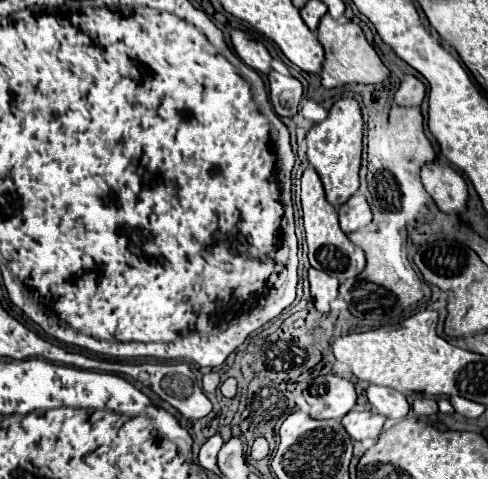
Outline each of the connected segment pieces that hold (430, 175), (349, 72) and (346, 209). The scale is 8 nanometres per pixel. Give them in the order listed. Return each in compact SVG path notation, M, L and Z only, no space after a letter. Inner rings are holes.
M439 162L425 164L421 168L421 182L441 212L461 214L467 210L467 182L451 166L441 166Z
M325 14L319 22L317 38L325 48L325 62L323 62L323 72L321 72L321 84L325 88L345 86L345 84L353 84L353 82L381 84L389 78L389 68L381 62L377 52L373 50L373 46L365 40L365 34L357 24L353 24L353 22L339 24L329 14Z
M355 194L339 208L339 224L345 234L351 234L371 222L371 210L363 194Z

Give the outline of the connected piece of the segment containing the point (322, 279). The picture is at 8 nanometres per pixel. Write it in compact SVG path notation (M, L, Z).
M309 268L309 284L311 284L311 296L315 302L315 308L319 312L329 312L329 304L337 298L339 280L321 270Z

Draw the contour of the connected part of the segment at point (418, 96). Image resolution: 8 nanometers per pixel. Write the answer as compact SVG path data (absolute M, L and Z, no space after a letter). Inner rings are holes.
M405 76L395 94L395 104L401 104L403 108L407 106L419 108L423 98L425 98L425 86L421 84L421 80L417 80L415 76Z

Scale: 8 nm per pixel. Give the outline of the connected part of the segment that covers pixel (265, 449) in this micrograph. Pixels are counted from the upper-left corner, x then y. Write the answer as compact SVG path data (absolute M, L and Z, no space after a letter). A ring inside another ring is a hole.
M257 438L255 442L253 442L253 446L251 446L251 458L253 460L261 460L261 458L265 458L269 454L269 444L267 444L267 440L265 438Z

